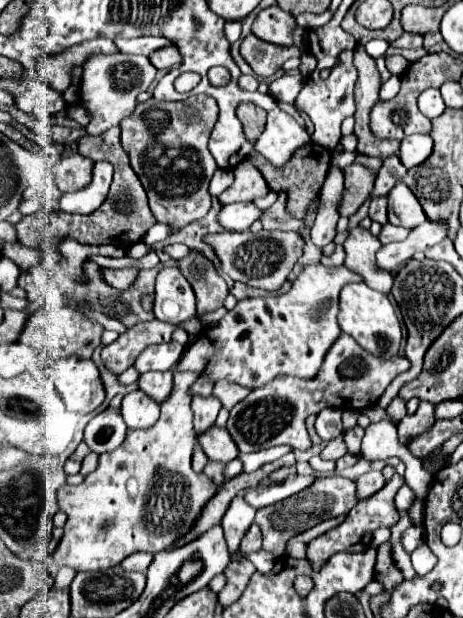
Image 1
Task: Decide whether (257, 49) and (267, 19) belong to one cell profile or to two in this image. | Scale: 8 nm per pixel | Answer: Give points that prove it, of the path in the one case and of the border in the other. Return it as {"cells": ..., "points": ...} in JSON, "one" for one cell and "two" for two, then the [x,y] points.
{"cells":"two","points":[[251,32],[254,35],[256,35],[256,37],[259,37],[264,41],[269,41],[270,43],[275,43],[276,45],[289,47],[294,44]]}

